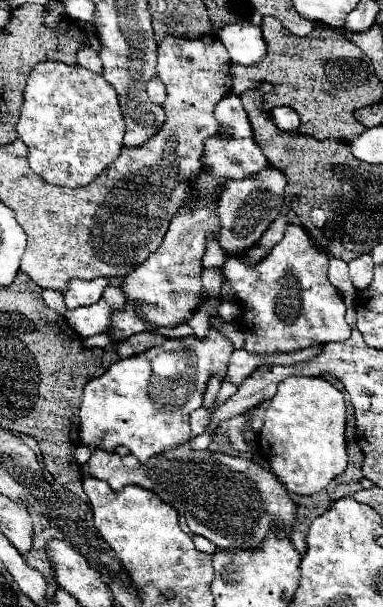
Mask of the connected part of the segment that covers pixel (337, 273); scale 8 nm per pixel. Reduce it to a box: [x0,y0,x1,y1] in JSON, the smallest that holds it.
[327,258,357,329]

